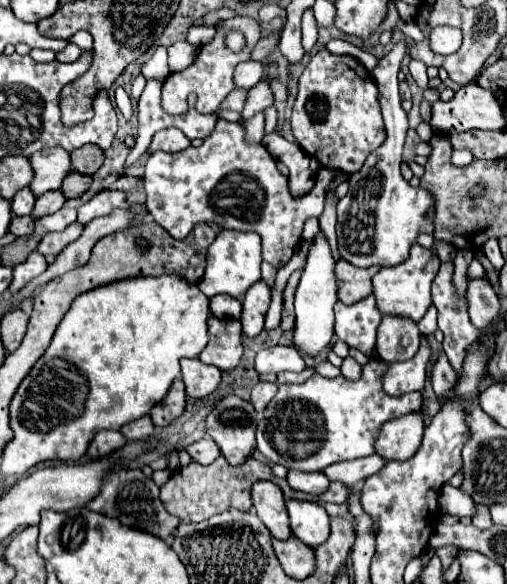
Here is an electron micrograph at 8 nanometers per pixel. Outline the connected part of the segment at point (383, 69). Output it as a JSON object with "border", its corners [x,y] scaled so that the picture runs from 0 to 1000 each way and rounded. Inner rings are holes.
{"border":[[[785,74],[730,122],[750,156],[746,173],[757,197],[761,241],[722,272],[710,293],[686,303],[690,313],[686,334],[667,348],[667,385],[663,385],[667,426],[675,443],[690,447],[702,457],[785,454],[805,443],[809,423],[817,420],[828,399],[856,396],[856,378],[848,378],[844,372],[848,354],[856,354],[856,337],[832,320],[813,320],[789,296],[793,248],[805,221],[805,204],[801,204],[801,190],[789,180],[781,128],[797,94],[801,94],[801,77]]]}

